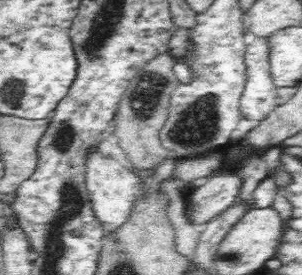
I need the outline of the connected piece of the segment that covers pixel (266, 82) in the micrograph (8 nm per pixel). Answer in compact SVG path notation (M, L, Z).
M256 38L247 46L244 55L246 79L240 97L241 118L262 121L275 109L278 92L274 85L266 57L266 40Z

